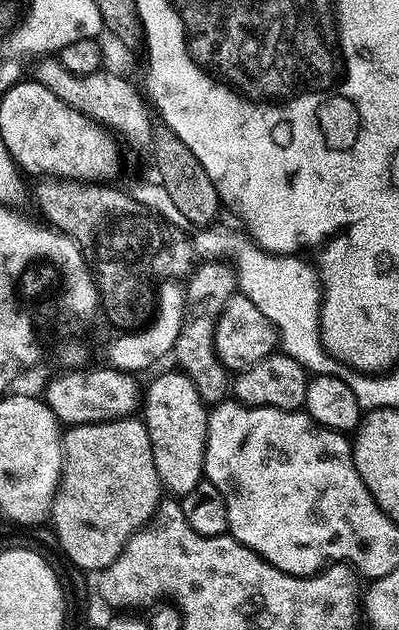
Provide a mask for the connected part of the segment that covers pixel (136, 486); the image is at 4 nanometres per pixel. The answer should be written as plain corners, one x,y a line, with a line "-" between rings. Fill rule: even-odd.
132,416
130,418
114,418
108,422
94,422
93,424
81,424
80,426
67,426
61,434
63,440
63,471
59,477
59,487
55,493
55,499
51,505
50,525
55,525
55,538
58,549
61,551
62,557
68,563
71,562
75,566
80,566
83,570
92,570
98,572
104,570
109,564
113,564
113,560
117,560
117,556
125,548
125,544
142,526
147,525
147,521
155,515
155,511
159,509
161,499
164,497
165,491
161,480
157,476
157,464
153,464
153,448
149,444
149,432
147,425
143,423
142,417

